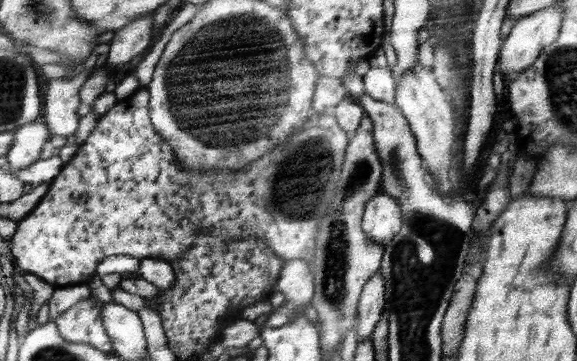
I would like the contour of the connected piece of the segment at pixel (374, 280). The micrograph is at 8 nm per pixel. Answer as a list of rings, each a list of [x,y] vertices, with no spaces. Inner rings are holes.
[[[381,268],[370,277],[368,284],[361,293],[359,323],[357,328],[358,343],[372,336],[376,323],[382,318],[385,308],[384,277]]]

